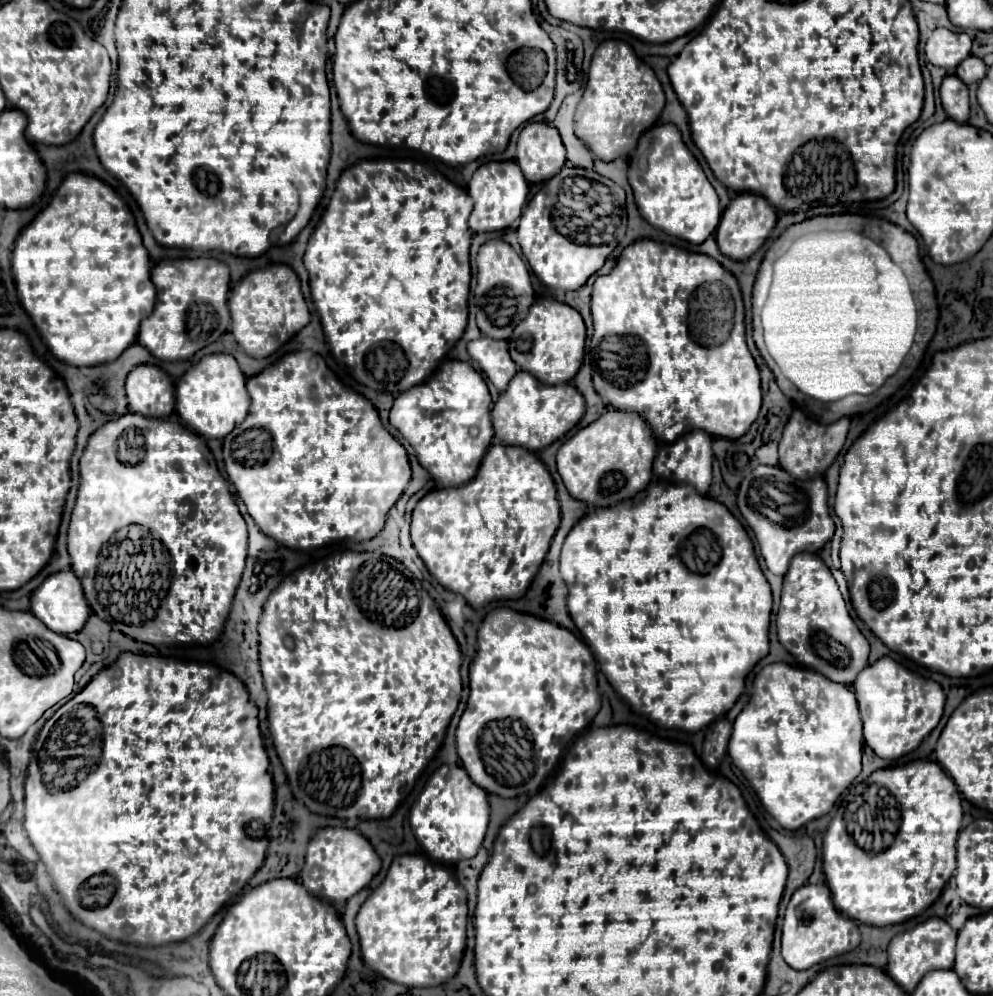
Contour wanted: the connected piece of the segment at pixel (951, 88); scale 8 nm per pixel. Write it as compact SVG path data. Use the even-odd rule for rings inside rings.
M946 76L940 86L940 98L942 106L948 114L948 118L956 122L968 122L970 116L970 104L968 104L968 88L958 76Z

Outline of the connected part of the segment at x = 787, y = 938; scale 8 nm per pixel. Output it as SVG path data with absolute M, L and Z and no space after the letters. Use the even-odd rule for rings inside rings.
M804 884L792 894L784 914L784 926L782 926L782 958L794 970L806 970L822 960L850 952L858 944L860 944L858 924L842 916L834 908L826 884Z

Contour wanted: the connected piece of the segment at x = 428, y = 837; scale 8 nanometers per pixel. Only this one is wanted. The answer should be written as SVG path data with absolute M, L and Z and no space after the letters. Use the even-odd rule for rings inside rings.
M440 766L424 792L418 796L410 810L410 826L416 840L426 848L428 858L442 862L458 862L464 858L474 858L482 846L486 826L488 826L488 794L476 786L462 766Z

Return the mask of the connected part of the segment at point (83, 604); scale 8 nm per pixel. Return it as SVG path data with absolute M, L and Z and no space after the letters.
M62 570L56 572L52 576L48 576L32 594L30 598L32 602L32 614L36 618L40 618L50 630L58 632L58 634L72 634L72 632L80 632L82 626L86 624L88 616L90 616L90 606L84 598L80 580L76 578L76 574L72 570Z

